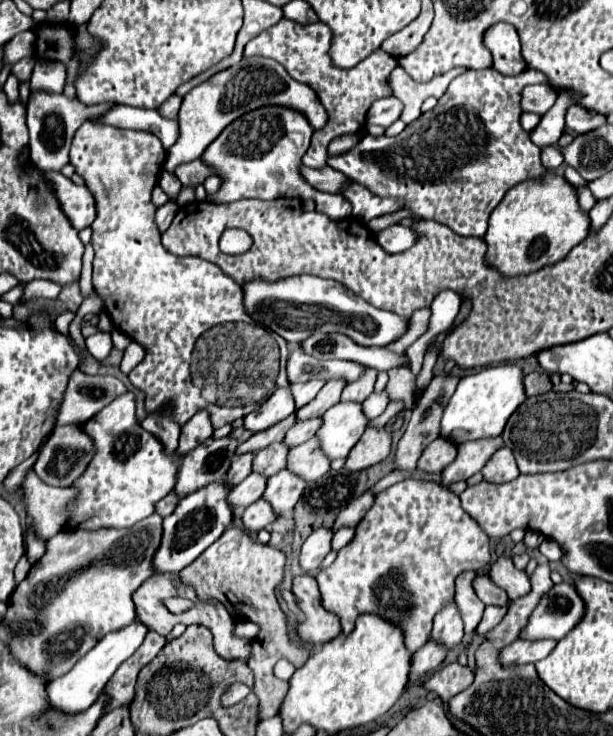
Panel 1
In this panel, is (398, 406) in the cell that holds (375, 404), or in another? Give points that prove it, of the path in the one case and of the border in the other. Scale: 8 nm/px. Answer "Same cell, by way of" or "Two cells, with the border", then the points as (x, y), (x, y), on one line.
Two cells, with the border (370, 420), (377, 419), (386, 410), (387, 406), (392, 400)

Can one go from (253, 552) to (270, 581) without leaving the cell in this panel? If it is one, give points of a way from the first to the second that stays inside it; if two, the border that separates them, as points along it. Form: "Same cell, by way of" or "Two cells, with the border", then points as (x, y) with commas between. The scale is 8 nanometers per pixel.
Same cell, by way of (272, 579)

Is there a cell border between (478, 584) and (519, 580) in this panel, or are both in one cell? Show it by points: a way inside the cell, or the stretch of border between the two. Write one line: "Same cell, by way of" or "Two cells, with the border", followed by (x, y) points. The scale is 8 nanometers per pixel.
Two cells, with the border (488, 573), (488, 576), (501, 589), (504, 589), (507, 592), (509, 599)

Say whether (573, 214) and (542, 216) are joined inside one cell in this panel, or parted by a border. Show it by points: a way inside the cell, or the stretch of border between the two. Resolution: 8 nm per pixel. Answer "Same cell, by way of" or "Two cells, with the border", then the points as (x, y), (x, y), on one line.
Same cell, by way of (569, 211), (556, 215)

